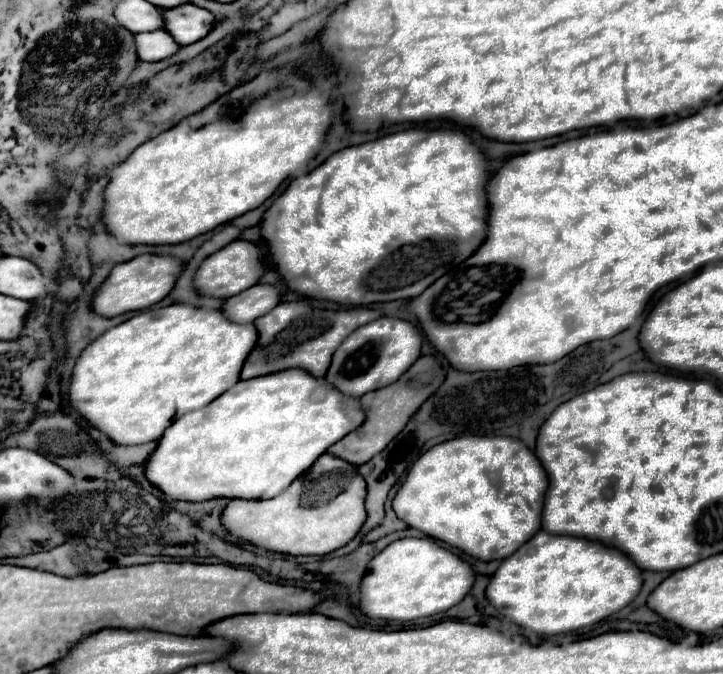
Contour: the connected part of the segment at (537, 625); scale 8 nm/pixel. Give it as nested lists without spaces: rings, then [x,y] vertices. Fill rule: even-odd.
[[[540,530],[510,558],[502,560],[498,570],[492,574],[490,584],[486,586],[486,598],[500,614],[508,616],[522,628],[534,630],[538,634],[562,634],[596,624],[606,616],[622,610],[634,600],[634,596],[640,592],[640,586],[640,568],[622,552],[612,552],[600,542],[588,542],[574,536],[554,536]]]

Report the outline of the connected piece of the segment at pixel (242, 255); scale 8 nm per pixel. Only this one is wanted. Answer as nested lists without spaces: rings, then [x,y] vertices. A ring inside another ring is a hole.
[[[234,240],[232,244],[228,244],[226,248],[218,250],[216,254],[208,256],[196,276],[194,276],[194,290],[200,296],[214,296],[214,298],[230,298],[234,294],[240,294],[242,290],[254,286],[260,276],[264,274],[266,264],[264,264],[264,252],[262,248],[258,248],[252,242],[244,242],[244,240]]]

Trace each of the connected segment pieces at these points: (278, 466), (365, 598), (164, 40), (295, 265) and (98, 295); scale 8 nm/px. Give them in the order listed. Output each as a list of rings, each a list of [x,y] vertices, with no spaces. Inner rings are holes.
[[[284,370],[264,378],[240,380],[208,406],[172,422],[158,440],[156,450],[148,456],[144,474],[148,482],[166,496],[184,502],[204,502],[212,498],[268,500],[284,492],[328,450],[328,446],[358,428],[360,422],[364,422],[364,414],[358,408],[356,398],[340,394],[324,382],[324,378],[316,380],[310,374],[304,374],[304,370]]]
[[[404,538],[388,544],[368,562],[368,570],[360,582],[360,612],[368,618],[382,618],[382,620],[424,618],[444,612],[454,604],[458,604],[470,592],[472,584],[474,584],[474,572],[468,562],[460,560],[450,550],[438,546],[432,538]]]
[[[154,30],[154,32],[144,32],[134,36],[136,42],[136,54],[144,62],[158,62],[168,56],[172,56],[180,46],[168,36],[164,30]]]
[[[404,130],[396,134],[382,136],[372,142],[364,142],[360,146],[350,146],[332,154],[326,162],[322,162],[316,170],[306,176],[294,178],[288,188],[272,202],[272,206],[264,212],[260,220],[260,234],[268,246],[270,262],[276,266],[280,280],[288,292],[294,292],[302,298],[328,300],[342,306],[366,306],[376,302],[390,302],[400,298],[414,298],[422,294],[434,280],[444,276],[446,272],[460,266],[486,238],[486,182],[488,182],[488,164],[484,154],[476,144],[468,140],[468,136],[460,130]]]
[[[142,254],[130,262],[118,264],[112,268],[110,276],[96,288],[92,296],[92,310],[98,316],[106,316],[106,318],[114,318],[124,312],[144,310],[160,302],[172,290],[180,272],[182,272],[182,264],[176,258],[156,256],[156,254]]]

